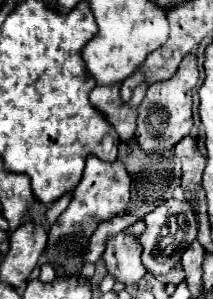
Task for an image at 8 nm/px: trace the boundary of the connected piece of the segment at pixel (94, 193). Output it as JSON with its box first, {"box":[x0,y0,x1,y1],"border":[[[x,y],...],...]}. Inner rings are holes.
{"box":[44,158,130,280],"border":[[[88,158],[86,168],[82,174],[80,184],[76,186],[68,208],[60,214],[56,224],[50,226],[48,244],[44,248],[44,260],[56,270],[56,276],[76,276],[82,280],[82,268],[86,264],[88,244],[80,244],[78,240],[88,240],[94,228],[100,222],[112,220],[114,216],[122,214],[130,204],[130,176],[122,162],[104,164],[102,160]]]}

